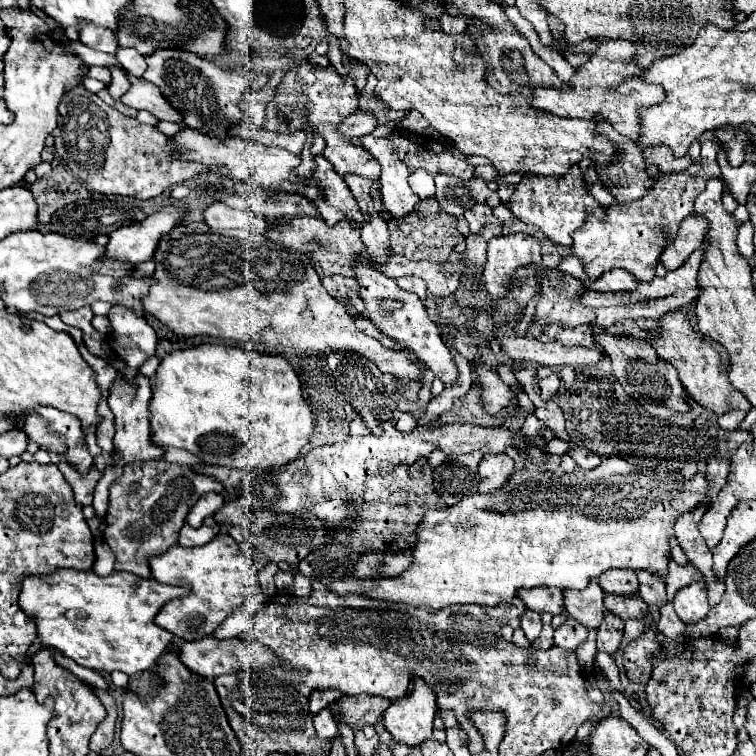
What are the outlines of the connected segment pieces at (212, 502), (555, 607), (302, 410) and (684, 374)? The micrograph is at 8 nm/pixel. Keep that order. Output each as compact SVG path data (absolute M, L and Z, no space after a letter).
M214 492L204 494L204 496L200 496L200 500L192 506L192 510L188 512L186 522L188 522L190 526L202 526L204 518L216 514L220 506L224 506L224 496L214 494Z
M530 588L518 592L518 598L534 612L548 612L552 616L564 612L564 592L558 588Z
M200 344L192 346L186 350L176 350L170 352L158 366L158 372L154 376L152 384L152 400L150 400L150 440L156 446L174 446L174 448L184 448L196 456L200 456L206 464L214 466L226 466L226 468L274 468L274 466L284 466L290 460L296 460L300 456L300 450L304 444L310 440L310 434L314 432L314 414L310 406L306 404L302 396L302 384L294 368L288 364L286 358L282 356L272 356L272 354L260 354L256 350L246 350L238 346L220 346L220 344Z
M680 310L660 318L660 338L656 338L652 346L656 348L662 360L670 362L678 370L678 376L686 392L702 408L712 410L718 416L734 408L744 410L744 412L752 408L750 402L738 390L734 390L732 384L728 382L729 355L727 351L712 340L704 340L702 334L690 326L690 318L682 314Z

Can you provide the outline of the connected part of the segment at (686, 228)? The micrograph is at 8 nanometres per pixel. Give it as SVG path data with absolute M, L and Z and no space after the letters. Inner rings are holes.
M688 216L679 227L676 238L666 246L666 250L662 252L660 260L664 264L666 270L674 270L678 266L682 266L682 262L696 250L700 248L706 236L706 218L700 216Z

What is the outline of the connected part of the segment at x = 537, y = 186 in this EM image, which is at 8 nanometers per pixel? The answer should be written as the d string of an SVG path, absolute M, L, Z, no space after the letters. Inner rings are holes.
M578 165L572 166L568 174L563 176L532 176L532 174L524 174L522 182L514 186L514 194L510 196L508 202L512 214L526 222L526 224L534 224L538 226L548 240L552 240L558 246L572 246L572 232L576 228L580 228L586 218L598 216L604 218L604 208L590 196L588 188L586 188L586 180Z

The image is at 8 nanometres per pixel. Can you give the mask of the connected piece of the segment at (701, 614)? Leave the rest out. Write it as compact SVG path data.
M692 582L690 586L678 590L672 604L674 604L678 618L684 624L694 624L698 620L704 620L706 614L710 612L710 604L706 598L706 584Z

